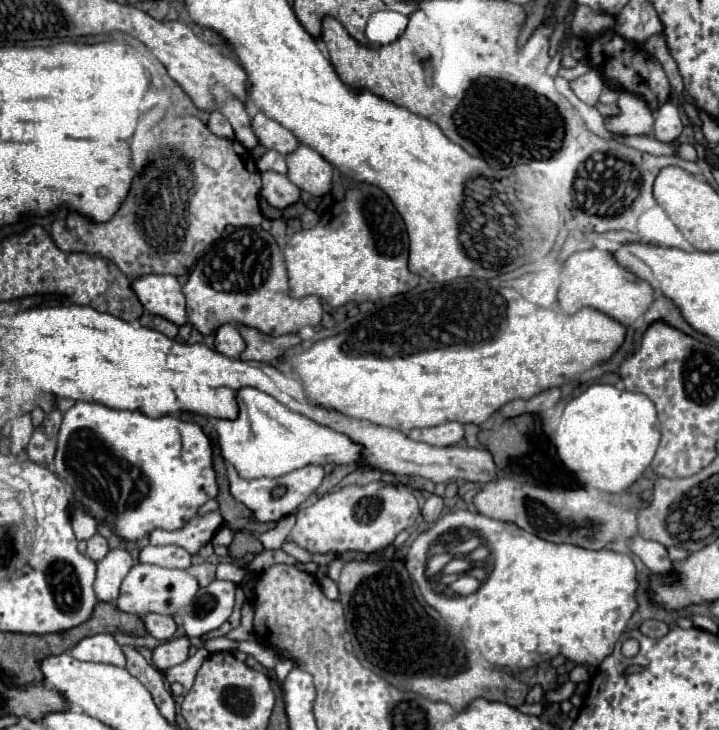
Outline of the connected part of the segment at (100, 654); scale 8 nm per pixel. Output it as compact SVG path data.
M97 633L97 635L85 637L69 653L79 661L93 661L93 663L125 667L125 655L121 647L117 645L117 641L113 639L113 635L109 633Z

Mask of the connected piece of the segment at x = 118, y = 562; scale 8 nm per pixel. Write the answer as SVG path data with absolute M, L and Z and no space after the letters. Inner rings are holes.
M111 549L99 563L97 563L97 577L95 577L95 593L99 601L115 603L119 597L121 581L125 579L127 571L135 565L133 557L125 549Z

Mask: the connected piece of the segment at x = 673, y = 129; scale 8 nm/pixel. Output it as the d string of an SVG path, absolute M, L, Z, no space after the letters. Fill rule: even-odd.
M665 103L663 107L659 107L655 113L653 137L661 143L671 143L671 141L677 141L681 131L683 131L683 123L681 123L681 115L679 115L677 105Z

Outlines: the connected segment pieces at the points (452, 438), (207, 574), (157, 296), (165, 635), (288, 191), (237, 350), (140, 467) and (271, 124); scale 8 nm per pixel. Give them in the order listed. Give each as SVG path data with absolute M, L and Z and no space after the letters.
M447 421L437 427L427 427L427 429L413 429L409 431L409 437L415 441L423 441L435 447L447 447L447 445L457 445L463 439L463 425L455 421Z
M201 563L201 565L191 565L187 569L191 575L195 575L195 579L199 579L201 587L207 587L207 583L213 581L213 571L211 571L211 563Z
M139 275L131 281L131 289L149 313L165 317L175 325L187 321L185 297L173 275Z
M151 613L151 615L145 615L143 617L143 623L145 623L145 629L159 641L167 641L175 635L177 631L177 625L173 621L173 617L169 615L159 615L159 613Z
M263 171L263 189L261 195L267 199L269 205L283 209L299 201L299 187L295 187L285 175L275 173L275 171Z
M225 323L215 331L215 349L227 357L239 357L245 349L245 341L235 325Z
M79 401L75 403L65 415L63 415L63 423L61 423L61 429L59 429L59 441L57 441L57 453L55 453L55 473L59 477L63 477L71 489L73 489L73 495L77 501L81 501L87 511L95 517L99 517L103 523L111 523L117 531L117 535L125 537L125 539L131 539L131 541L139 541L143 539L145 535L149 535L153 529L161 527L161 529L179 529L183 527L189 519L193 519L197 515L197 509L207 501L207 499L213 499L217 497L217 483L215 483L215 471L211 467L211 445L209 445L209 439L205 437L205 433L201 431L199 425L195 423L187 423L187 421L181 421L181 419L175 419L175 417L169 417L169 415L163 415L163 417L147 417L143 415L141 411L117 411L117 409L109 409L105 405L99 405L99 403L87 403L87 401Z
M257 113L251 119L251 127L253 127L253 133L257 135L257 139L263 147L277 149L281 155L287 155L287 153L295 151L297 145L299 145L295 135L289 129L285 129L277 121L265 117L263 113Z

